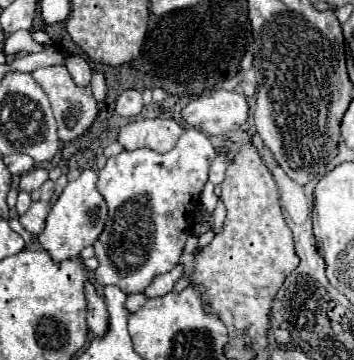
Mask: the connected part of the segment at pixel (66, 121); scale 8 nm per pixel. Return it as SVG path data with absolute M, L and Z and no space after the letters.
M65 66L39 68L39 70L33 72L33 78L37 80L37 84L49 96L55 120L59 124L61 142L71 142L71 140L79 138L87 128L91 128L91 124L93 124L93 120L97 118L97 112L99 112L99 104L97 104L97 100L91 94L91 86L77 86Z

